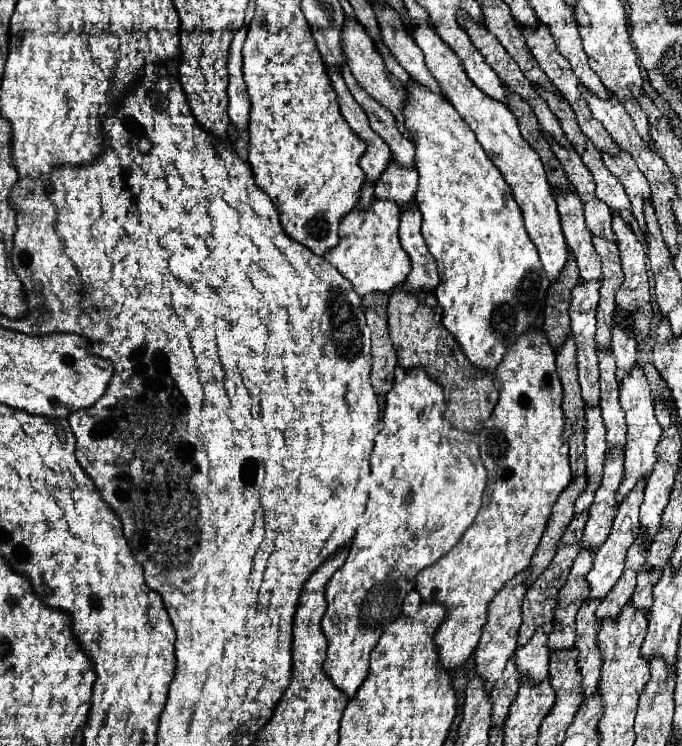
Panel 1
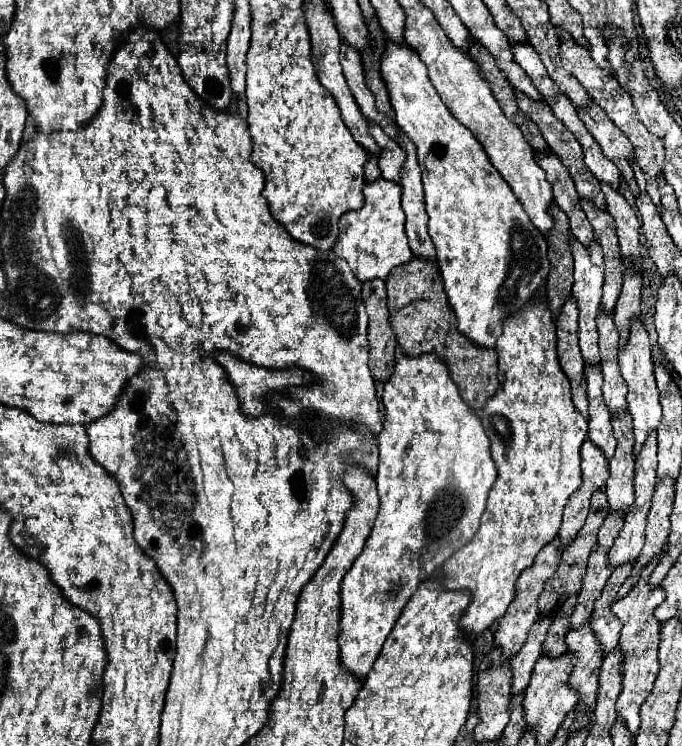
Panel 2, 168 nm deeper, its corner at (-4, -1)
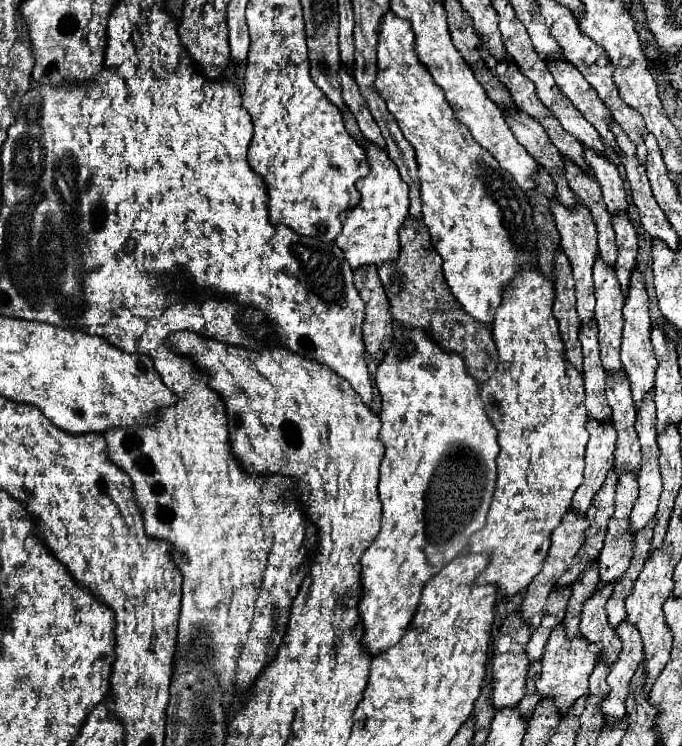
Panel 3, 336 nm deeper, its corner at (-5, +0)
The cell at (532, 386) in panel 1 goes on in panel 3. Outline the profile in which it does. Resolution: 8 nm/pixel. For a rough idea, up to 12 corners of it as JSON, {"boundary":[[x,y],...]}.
{"boundary":[[521,269],[481,383],[497,489],[471,553],[515,595],[583,483],[583,375]]}

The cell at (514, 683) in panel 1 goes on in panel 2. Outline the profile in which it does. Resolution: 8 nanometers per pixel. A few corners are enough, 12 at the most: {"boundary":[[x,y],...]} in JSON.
{"boundary":[[552,618],[534,622],[522,650],[510,660],[512,694],[522,694]]}

